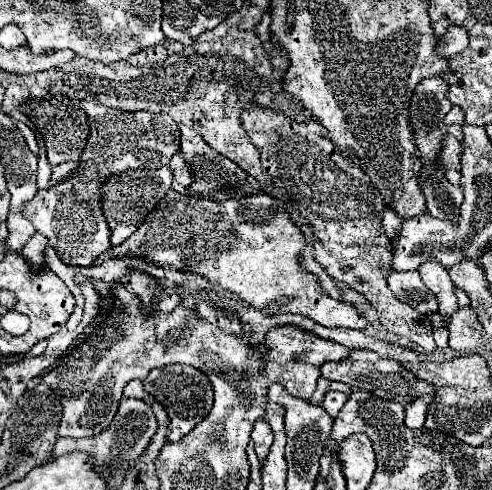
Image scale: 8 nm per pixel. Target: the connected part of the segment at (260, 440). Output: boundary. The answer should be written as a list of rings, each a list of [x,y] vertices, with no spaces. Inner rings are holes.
[[[257,421],[255,423],[251,439],[255,441],[255,451],[257,451],[257,457],[259,457],[261,465],[263,465],[265,457],[269,455],[269,447],[273,443],[273,433],[271,433],[271,427],[267,425],[267,421]]]

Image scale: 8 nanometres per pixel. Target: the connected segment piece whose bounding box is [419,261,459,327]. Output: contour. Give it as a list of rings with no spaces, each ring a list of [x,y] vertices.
[[[427,261],[423,263],[423,269],[419,269],[419,275],[427,289],[437,297],[439,305],[439,315],[445,319],[445,327],[449,325],[451,315],[459,311],[457,297],[455,297],[455,285],[451,283],[451,277],[443,265],[437,261]]]

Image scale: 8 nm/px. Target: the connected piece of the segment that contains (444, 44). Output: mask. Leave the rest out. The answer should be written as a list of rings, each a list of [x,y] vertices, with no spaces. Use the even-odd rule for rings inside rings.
[[[449,25],[447,33],[437,41],[435,53],[439,57],[453,57],[455,53],[461,53],[465,47],[469,45],[469,37],[467,37],[467,29],[459,27],[459,25]]]

